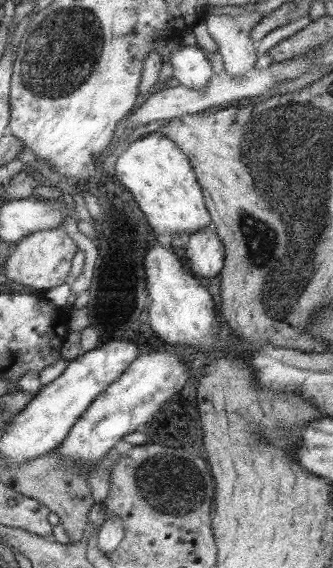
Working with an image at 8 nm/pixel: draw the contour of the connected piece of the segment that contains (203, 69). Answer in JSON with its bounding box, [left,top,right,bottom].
[167,40,212,89]

